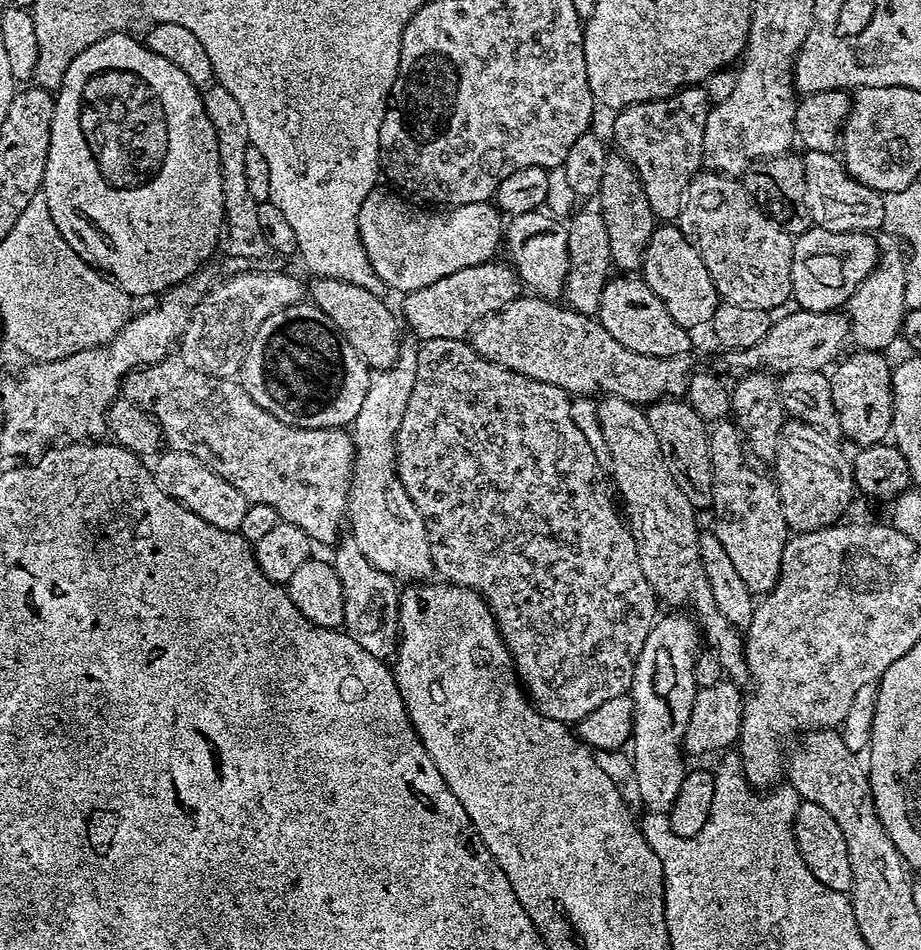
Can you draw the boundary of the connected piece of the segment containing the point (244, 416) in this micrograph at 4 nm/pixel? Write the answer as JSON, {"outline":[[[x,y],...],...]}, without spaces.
{"outline":[[[179,358],[145,364],[131,372],[122,385],[123,399],[134,402],[155,417],[163,443],[168,448],[194,454],[198,462],[206,462],[214,474],[226,478],[249,504],[270,506],[278,510],[281,521],[296,526],[317,545],[337,543],[340,524],[345,523],[348,511],[348,491],[352,485],[352,433],[342,428],[295,428],[262,410],[250,394],[246,394],[239,379],[223,380],[210,374],[190,370]]]}

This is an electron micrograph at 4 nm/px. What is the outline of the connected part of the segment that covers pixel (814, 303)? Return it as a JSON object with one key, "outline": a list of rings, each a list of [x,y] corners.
{"outline":[[[809,227],[792,241],[792,300],[805,312],[843,309],[858,286],[876,268],[878,251],[873,237],[864,232],[827,232]]]}

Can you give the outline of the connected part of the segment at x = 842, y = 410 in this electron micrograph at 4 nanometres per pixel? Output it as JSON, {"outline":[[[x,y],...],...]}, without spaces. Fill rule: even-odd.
{"outline":[[[856,350],[853,353],[853,356],[845,355],[831,369],[828,381],[839,435],[865,448],[885,443],[892,431],[892,371],[884,352]]]}

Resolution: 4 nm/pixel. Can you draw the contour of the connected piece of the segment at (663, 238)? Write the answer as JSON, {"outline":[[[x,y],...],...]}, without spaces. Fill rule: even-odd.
{"outline":[[[672,224],[657,227],[644,251],[640,272],[646,287],[661,301],[676,324],[682,328],[695,330],[711,323],[720,299],[701,256],[681,234],[679,227]]]}

